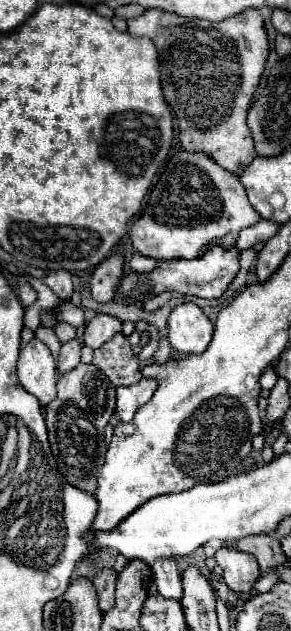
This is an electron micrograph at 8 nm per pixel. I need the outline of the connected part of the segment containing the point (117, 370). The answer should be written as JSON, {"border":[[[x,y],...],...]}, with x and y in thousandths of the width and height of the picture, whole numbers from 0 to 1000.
{"border":[[[392,532],[357,548],[344,548],[323,558],[323,580],[351,586],[392,612],[454,612],[488,602],[474,567],[454,558],[447,542],[433,542],[433,532]]]}

